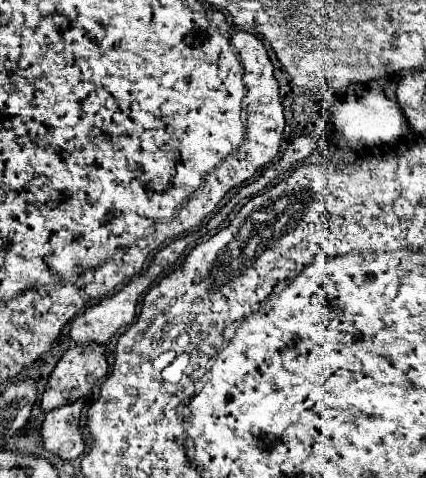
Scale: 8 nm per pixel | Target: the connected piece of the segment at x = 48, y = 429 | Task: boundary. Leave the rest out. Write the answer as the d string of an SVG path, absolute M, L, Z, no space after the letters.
M79 399L79 403L57 407L55 411L49 411L45 415L45 421L41 427L41 447L47 453L61 457L63 461L77 459L83 453L85 445L79 431L81 407L83 407L83 401Z

